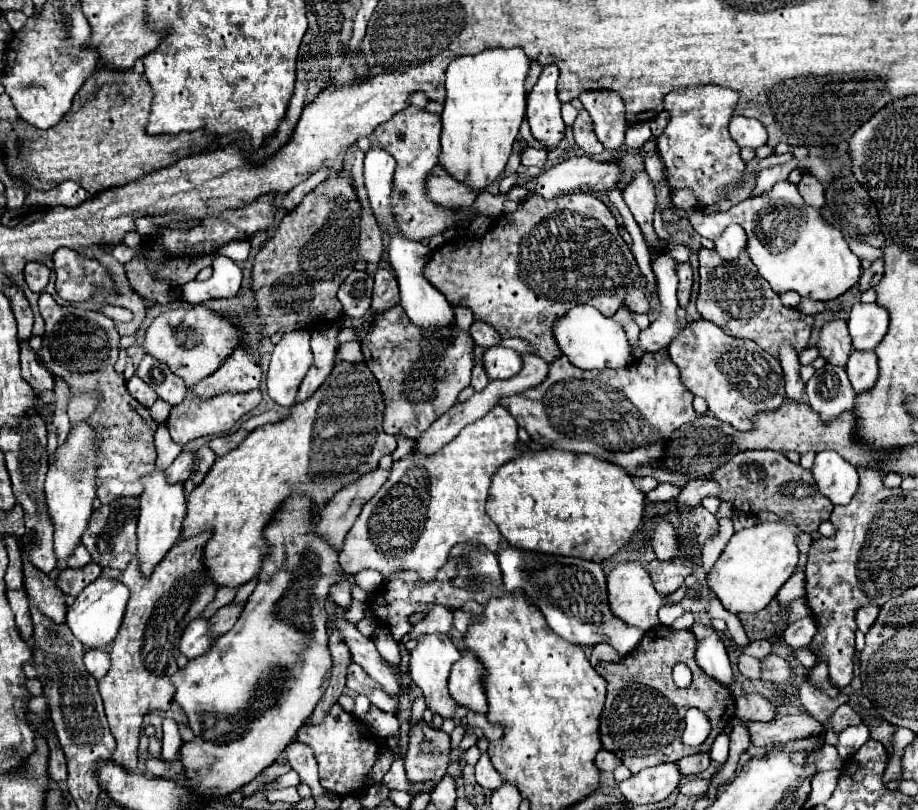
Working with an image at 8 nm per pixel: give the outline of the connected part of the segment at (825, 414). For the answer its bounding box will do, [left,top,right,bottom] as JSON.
[807,364,855,422]

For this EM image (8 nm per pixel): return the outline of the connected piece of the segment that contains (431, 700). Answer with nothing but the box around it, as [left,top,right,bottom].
[409,634,461,720]

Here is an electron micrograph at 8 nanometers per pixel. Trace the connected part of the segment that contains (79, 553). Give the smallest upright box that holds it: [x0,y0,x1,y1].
[69,544,91,568]

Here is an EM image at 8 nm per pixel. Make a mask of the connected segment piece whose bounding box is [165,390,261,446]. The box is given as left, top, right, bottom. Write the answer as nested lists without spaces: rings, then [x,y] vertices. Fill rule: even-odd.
[[[251,390],[251,392],[223,392],[213,398],[195,398],[191,392],[187,398],[171,408],[171,414],[165,422],[165,426],[171,432],[173,442],[185,446],[187,442],[201,438],[201,436],[211,436],[211,434],[223,434],[229,432],[247,412],[251,412],[255,406],[261,402],[261,390]],[[211,400],[211,402],[205,402]]]

